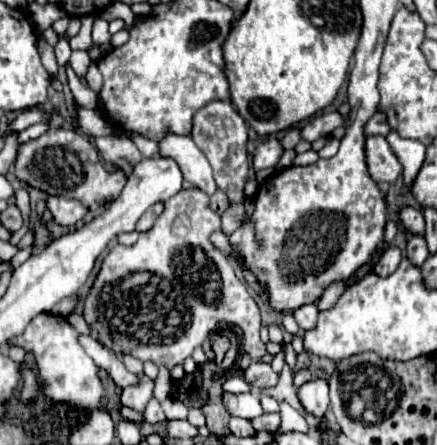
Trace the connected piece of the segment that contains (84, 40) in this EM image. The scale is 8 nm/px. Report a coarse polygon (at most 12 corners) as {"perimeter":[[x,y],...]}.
{"perimeter":[[82,16],[80,32],[70,38],[72,50],[90,50],[92,22],[96,16]]}

